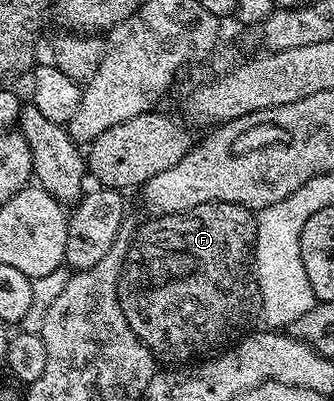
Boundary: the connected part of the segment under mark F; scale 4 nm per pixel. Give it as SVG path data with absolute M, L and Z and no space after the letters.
M206 203L176 215L161 215L152 218L150 220L152 223L145 224L140 229L139 236L134 236L131 248L127 251L127 260L123 262L123 271L119 275L119 304L125 313L125 319L129 321L129 325L133 329L133 333L137 333L139 340L152 351L160 364L183 365L188 361L195 361L200 357L222 352L236 341L244 338L256 326L256 324L254 325L255 319L257 323L261 315L259 285L253 278L256 218L256 212L250 211L245 205L237 203Z

